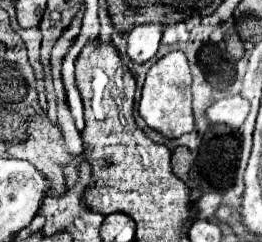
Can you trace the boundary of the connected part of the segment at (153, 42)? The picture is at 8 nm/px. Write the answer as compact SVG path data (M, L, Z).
M139 25L129 31L127 37L127 55L137 65L155 57L159 49L163 27L161 25Z

